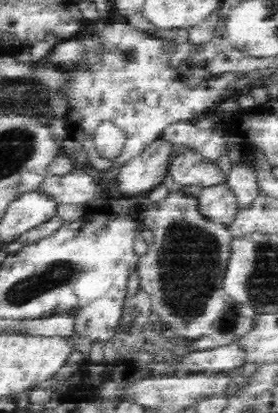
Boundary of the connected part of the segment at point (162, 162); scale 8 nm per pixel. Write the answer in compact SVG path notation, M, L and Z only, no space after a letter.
M155 138L145 146L139 157L117 168L114 175L119 190L133 196L162 185L169 174L175 144L169 138Z

